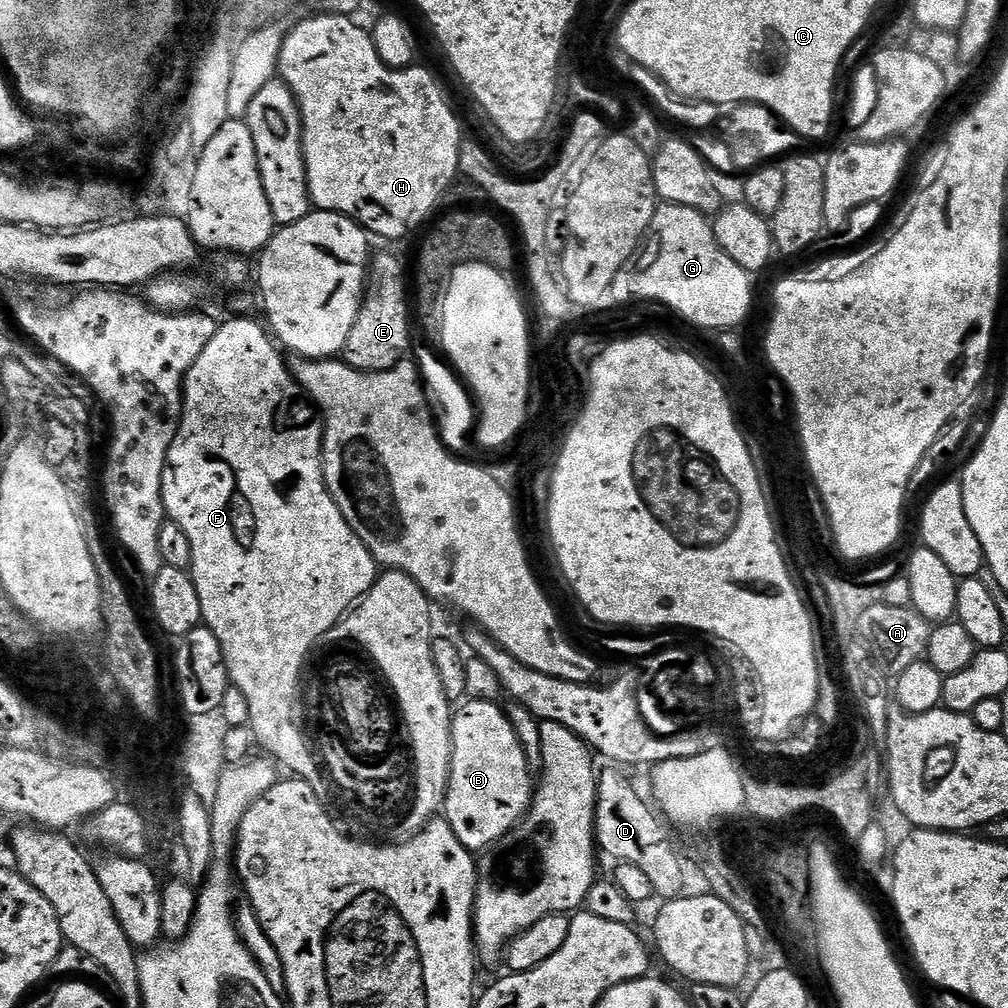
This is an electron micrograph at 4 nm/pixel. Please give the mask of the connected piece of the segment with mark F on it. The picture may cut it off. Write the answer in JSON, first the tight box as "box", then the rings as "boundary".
{"box":[162,318,378,785],"boundary":[[[252,318],[232,319],[236,320],[228,320],[217,327],[214,338],[210,338],[206,350],[198,354],[198,362],[194,362],[184,380],[184,413],[180,415],[180,428],[176,431],[176,437],[168,451],[168,464],[164,468],[162,478],[164,510],[167,519],[182,526],[182,530],[186,530],[186,538],[190,538],[192,551],[190,575],[198,590],[198,598],[202,602],[202,624],[203,627],[210,629],[222,646],[231,687],[242,690],[242,694],[246,694],[246,702],[250,702],[248,722],[255,743],[257,745],[260,743],[269,752],[265,753],[281,769],[289,768],[292,771],[289,773],[293,777],[315,785],[318,760],[314,755],[313,745],[310,740],[308,742],[306,738],[308,736],[302,731],[301,721],[296,721],[296,687],[300,684],[300,667],[303,666],[304,659],[305,662],[309,659],[318,638],[344,619],[354,605],[369,592],[372,583],[376,581],[378,565],[370,550],[366,550],[366,546],[358,538],[358,534],[354,534],[342,510],[338,510],[334,498],[328,492],[328,487],[324,485],[322,428],[318,423],[318,412],[306,399],[304,389],[292,377],[292,369],[286,360],[284,364],[277,341],[261,321],[260,325],[256,320],[248,320]]]}

